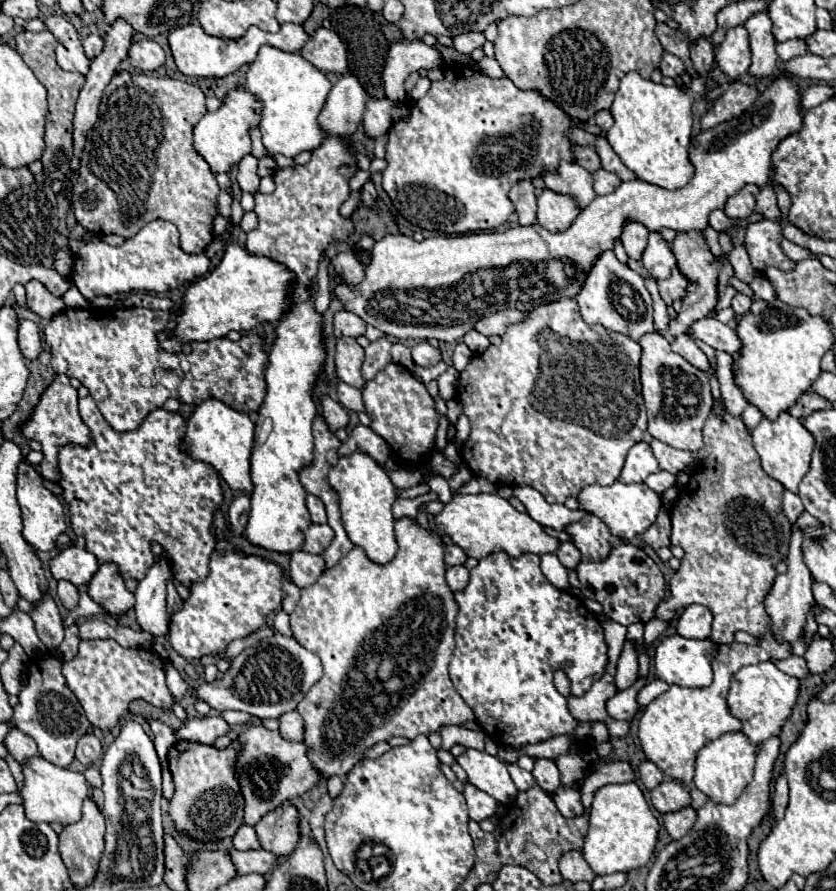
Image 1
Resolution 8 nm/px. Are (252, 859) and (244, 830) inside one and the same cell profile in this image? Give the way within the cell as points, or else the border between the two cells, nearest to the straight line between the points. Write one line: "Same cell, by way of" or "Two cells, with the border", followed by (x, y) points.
Two cells, with the border (233, 849), (247, 851), (256, 850), (260, 847)

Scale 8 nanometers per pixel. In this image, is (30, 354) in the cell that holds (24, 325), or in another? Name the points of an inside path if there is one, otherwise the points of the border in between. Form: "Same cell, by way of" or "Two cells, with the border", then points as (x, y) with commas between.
Same cell, by way of (30, 353)

